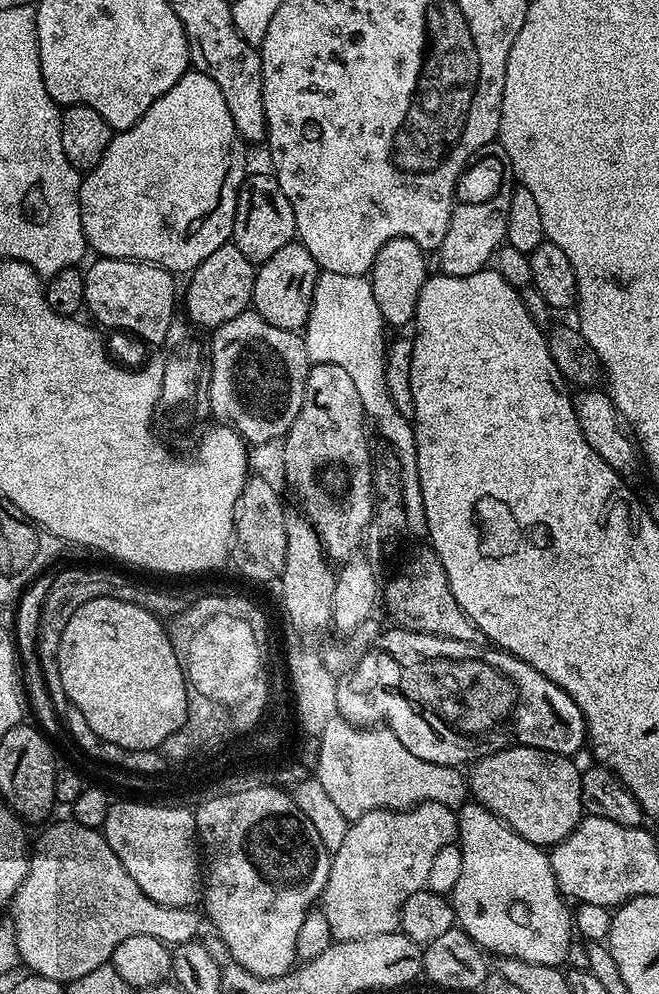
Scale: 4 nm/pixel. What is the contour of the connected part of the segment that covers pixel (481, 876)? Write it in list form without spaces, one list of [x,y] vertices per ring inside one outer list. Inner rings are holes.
[[[469,802],[469,804],[461,803],[458,808],[458,845],[460,844],[460,877],[456,880],[456,885],[450,891],[450,899],[452,908],[456,911],[456,924],[463,928],[465,934],[473,940],[474,943],[480,945],[485,953],[497,952],[495,955],[500,958],[510,960],[525,960],[531,964],[550,964],[560,966],[567,961],[568,947],[574,942],[574,925],[572,923],[572,912],[567,908],[565,897],[562,895],[560,888],[556,885],[556,879],[552,873],[552,861],[549,853],[545,851],[539,844],[532,844],[525,838],[520,836],[513,830],[505,820],[495,816],[493,812],[483,808],[482,805]]]

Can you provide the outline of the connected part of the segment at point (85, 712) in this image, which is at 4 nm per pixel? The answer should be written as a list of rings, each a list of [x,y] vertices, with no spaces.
[[[96,594],[93,600],[80,604],[72,612],[72,617],[64,624],[60,632],[60,645],[57,643],[54,648],[54,663],[56,671],[62,678],[62,686],[68,696],[68,703],[81,712],[82,719],[90,724],[94,734],[100,736],[106,745],[117,744],[120,747],[129,748],[131,751],[149,751],[161,747],[164,740],[172,732],[179,730],[187,717],[187,704],[190,701],[190,687],[185,679],[185,670],[181,668],[178,658],[175,656],[174,646],[169,636],[169,629],[163,624],[160,625],[161,617],[153,614],[140,604],[132,604],[127,598],[115,600],[106,598],[103,594]]]

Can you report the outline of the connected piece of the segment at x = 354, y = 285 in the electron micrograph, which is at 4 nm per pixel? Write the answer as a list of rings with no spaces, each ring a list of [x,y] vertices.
[[[321,271],[302,339],[308,358],[316,366],[335,366],[356,376],[356,360],[380,360],[384,356],[385,323],[374,298],[371,279]]]

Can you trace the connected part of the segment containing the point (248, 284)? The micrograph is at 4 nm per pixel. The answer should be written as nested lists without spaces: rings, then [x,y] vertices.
[[[229,242],[214,250],[214,254],[193,268],[187,277],[188,289],[182,292],[183,307],[184,304],[188,307],[187,319],[197,329],[215,330],[230,322],[230,318],[238,318],[238,314],[249,311],[256,269],[257,265],[248,260],[236,244]]]

